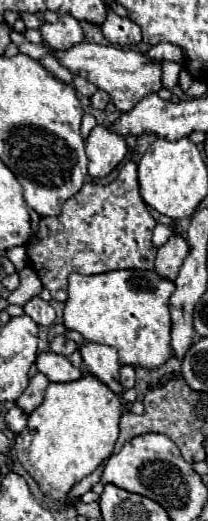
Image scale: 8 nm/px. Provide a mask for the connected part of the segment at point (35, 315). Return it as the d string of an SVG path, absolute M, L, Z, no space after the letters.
M33 297L25 303L25 313L39 325L51 325L55 321L55 309L41 297Z

